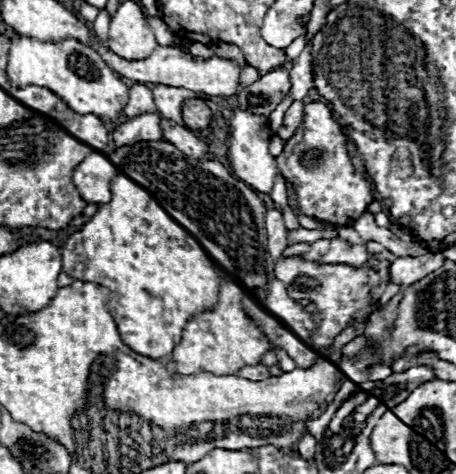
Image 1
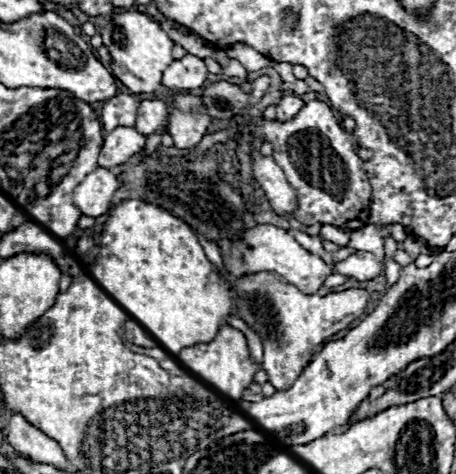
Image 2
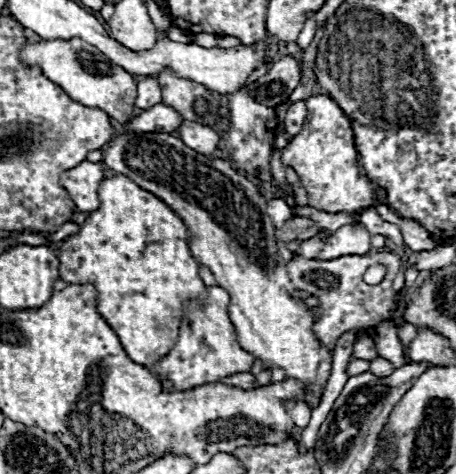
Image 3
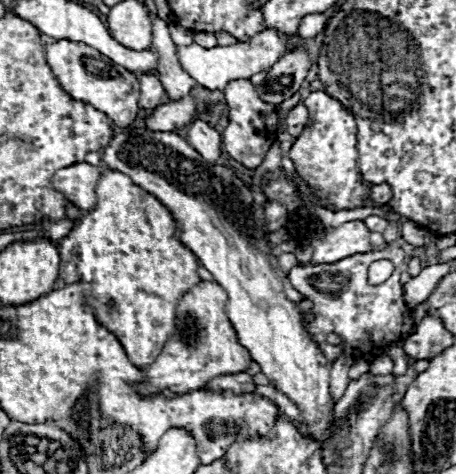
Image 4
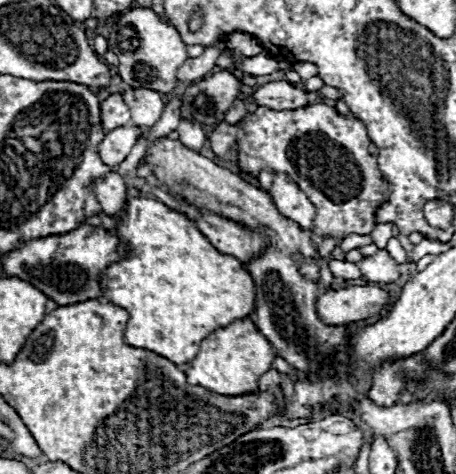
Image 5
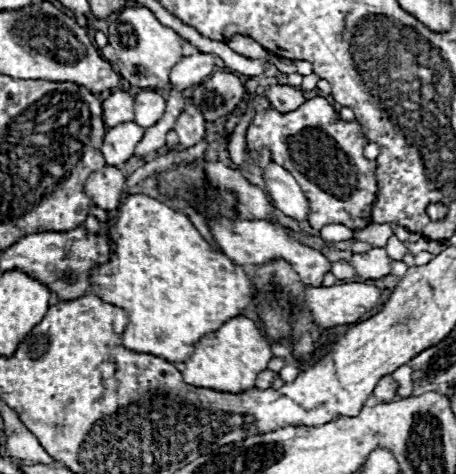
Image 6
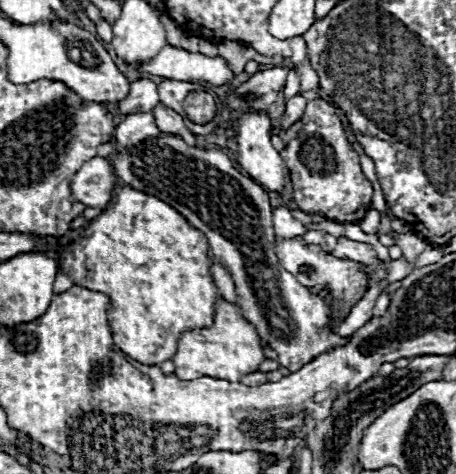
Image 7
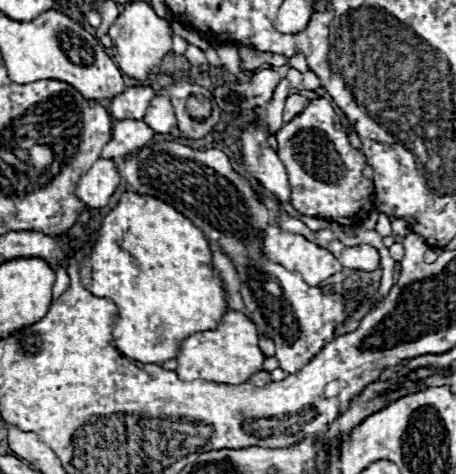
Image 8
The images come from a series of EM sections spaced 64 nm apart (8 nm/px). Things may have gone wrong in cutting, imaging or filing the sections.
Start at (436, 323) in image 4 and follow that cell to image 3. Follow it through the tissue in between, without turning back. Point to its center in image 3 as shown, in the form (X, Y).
(428, 346)

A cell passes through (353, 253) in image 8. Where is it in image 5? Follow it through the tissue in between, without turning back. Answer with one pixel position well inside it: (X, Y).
(380, 268)

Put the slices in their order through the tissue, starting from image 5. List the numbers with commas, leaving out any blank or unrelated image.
5, 6, 2, 8, 7, 1, 3, 4

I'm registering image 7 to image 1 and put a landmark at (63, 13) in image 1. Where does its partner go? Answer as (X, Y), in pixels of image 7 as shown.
(67, 7)

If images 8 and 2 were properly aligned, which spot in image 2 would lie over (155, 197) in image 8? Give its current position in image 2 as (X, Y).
(151, 202)

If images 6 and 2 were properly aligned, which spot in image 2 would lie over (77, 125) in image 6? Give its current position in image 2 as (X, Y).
(72, 132)

